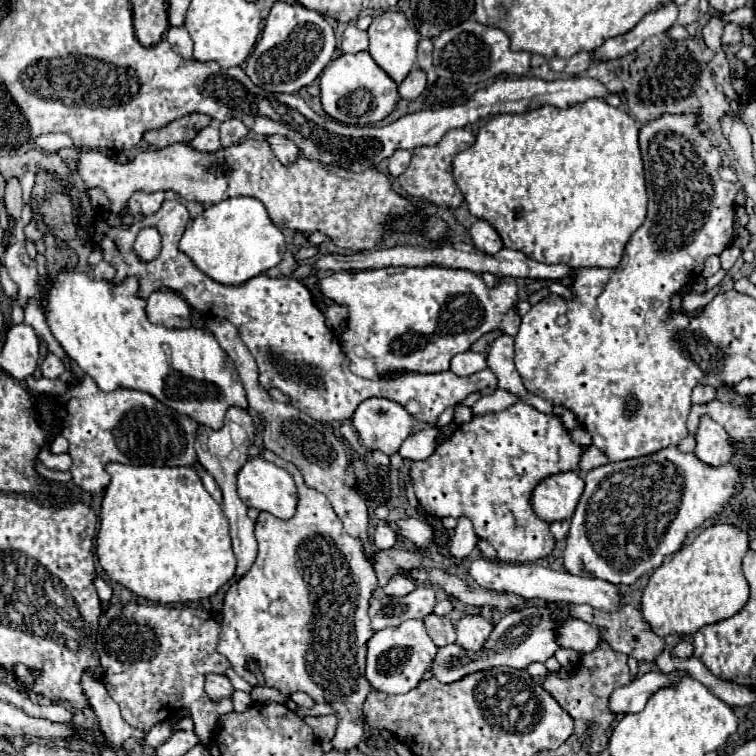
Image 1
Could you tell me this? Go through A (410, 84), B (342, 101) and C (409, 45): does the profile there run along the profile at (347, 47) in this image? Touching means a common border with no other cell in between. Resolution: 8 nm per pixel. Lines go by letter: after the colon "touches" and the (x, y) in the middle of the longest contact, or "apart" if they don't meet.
A: apart
B: touches (353, 53)
C: touches (368, 40)

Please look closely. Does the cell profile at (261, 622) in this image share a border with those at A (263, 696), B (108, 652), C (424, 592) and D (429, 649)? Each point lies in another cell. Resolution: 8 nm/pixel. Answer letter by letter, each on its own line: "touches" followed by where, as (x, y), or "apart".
A: touches (278, 690)
B: touches (217, 645)
C: touches (368, 614)
D: touches (365, 663)

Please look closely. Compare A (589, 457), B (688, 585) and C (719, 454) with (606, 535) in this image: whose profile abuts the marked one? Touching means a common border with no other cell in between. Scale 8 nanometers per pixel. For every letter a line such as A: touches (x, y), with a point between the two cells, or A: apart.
A: touches (595, 467)
B: touches (666, 558)
C: touches (710, 464)

